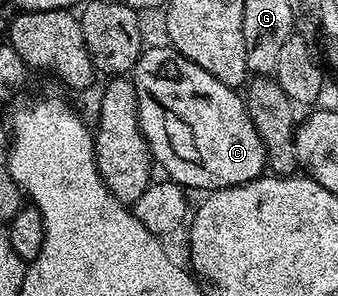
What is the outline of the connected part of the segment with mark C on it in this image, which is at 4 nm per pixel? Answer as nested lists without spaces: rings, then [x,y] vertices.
[[[145,47],[130,76],[132,83],[136,85],[140,129],[149,150],[152,151],[153,161],[159,167],[160,164],[164,167],[163,175],[185,190],[238,188],[265,175],[268,159],[264,153],[262,138],[258,138],[254,122],[250,122],[250,114],[244,105],[243,95],[237,89],[218,82],[214,74],[206,74],[202,66],[194,66],[194,62],[190,62],[190,58],[183,56],[176,48],[163,47]]]

